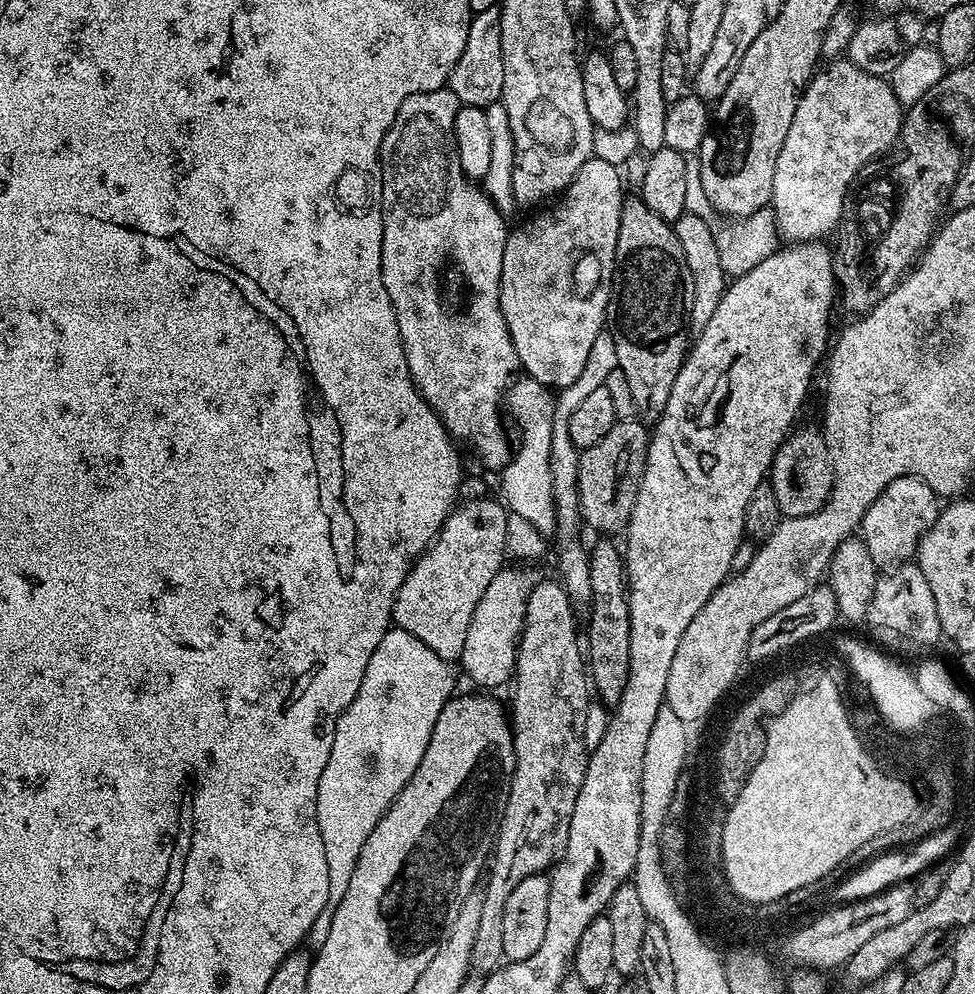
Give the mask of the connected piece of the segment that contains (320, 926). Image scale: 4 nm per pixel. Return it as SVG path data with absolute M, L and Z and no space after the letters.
M395 626L389 627L382 642L378 642L378 650L370 654L370 666L366 666L362 686L358 686L354 702L350 702L350 706L338 718L334 742L330 744L330 762L326 762L326 770L322 770L318 782L316 817L318 830L322 834L322 846L326 846L326 866L330 866L330 898L326 906L322 906L322 914L318 914L318 922L314 922L306 941L309 949L321 948L326 943L334 910L338 910L338 902L342 902L346 886L350 886L350 874L354 874L358 854L370 830L378 826L382 814L386 814L406 782L410 782L414 770L418 770L418 762L422 762L422 754L426 754L434 722L438 722L442 706L457 691L456 676L452 673L452 668L453 665L438 658L438 654L434 654L434 650L426 646L426 642L418 642L414 634Z

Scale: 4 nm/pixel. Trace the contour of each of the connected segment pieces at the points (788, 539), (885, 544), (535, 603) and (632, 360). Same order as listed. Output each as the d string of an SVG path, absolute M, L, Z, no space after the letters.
M819 511L813 516L789 516L781 519L775 534L757 547L756 556L750 564L729 575L718 586L718 590L714 590L706 606L702 606L702 610L694 614L694 622L686 626L686 634L682 634L682 642L678 642L678 651L674 654L674 663L670 665L670 678L666 678L666 707L674 710L678 718L688 717L689 720L707 711L708 705L723 691L725 684L731 680L732 673L736 671L737 664L741 664L741 659L748 653L748 643L756 627L766 622L770 614L786 610L790 602L798 602L802 594L817 587L825 579L828 564L834 558L837 546L836 520L832 520L832 516L824 520Z
M919 476L894 478L894 482L874 498L859 526L864 545L870 550L870 558L874 558L877 566L895 566L911 561L920 540L940 517L941 507L935 490Z
M559 579L544 580L535 585L528 596L524 629L520 631L520 642L516 649L514 685L516 693L510 704L512 741L516 754L516 769L512 775L510 794L504 816L500 819L500 830L496 833L494 855L486 872L488 885L482 888L484 902L478 935L474 938L472 968L477 973L495 972L505 963L502 950L502 914L506 914L506 902L514 894L514 886L531 876L539 876L556 867L564 857L570 838L570 818L574 818L574 806L578 802L578 790L586 778L590 751L583 744L583 727L586 723L590 703L590 676L586 671L586 656L582 651L582 636L576 633L574 601Z
M625 199L618 226L616 269L612 272L612 297L608 303L606 328L612 333L614 346L618 349L618 368L626 374L639 419L645 425L655 425L666 410L670 390L674 390L674 378L678 378L684 357L690 351L690 306L694 306L694 278L690 278L690 266L686 266L686 254L682 254L682 242L678 242L675 227L658 218L643 200Z

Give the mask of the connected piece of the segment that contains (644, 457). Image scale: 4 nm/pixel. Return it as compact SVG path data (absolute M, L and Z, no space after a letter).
M617 419L614 426L594 446L580 452L580 507L585 525L597 528L600 534L623 533L628 526L630 510L634 510L634 498L638 498L638 486L642 482L644 463L648 461L650 432L639 419Z

